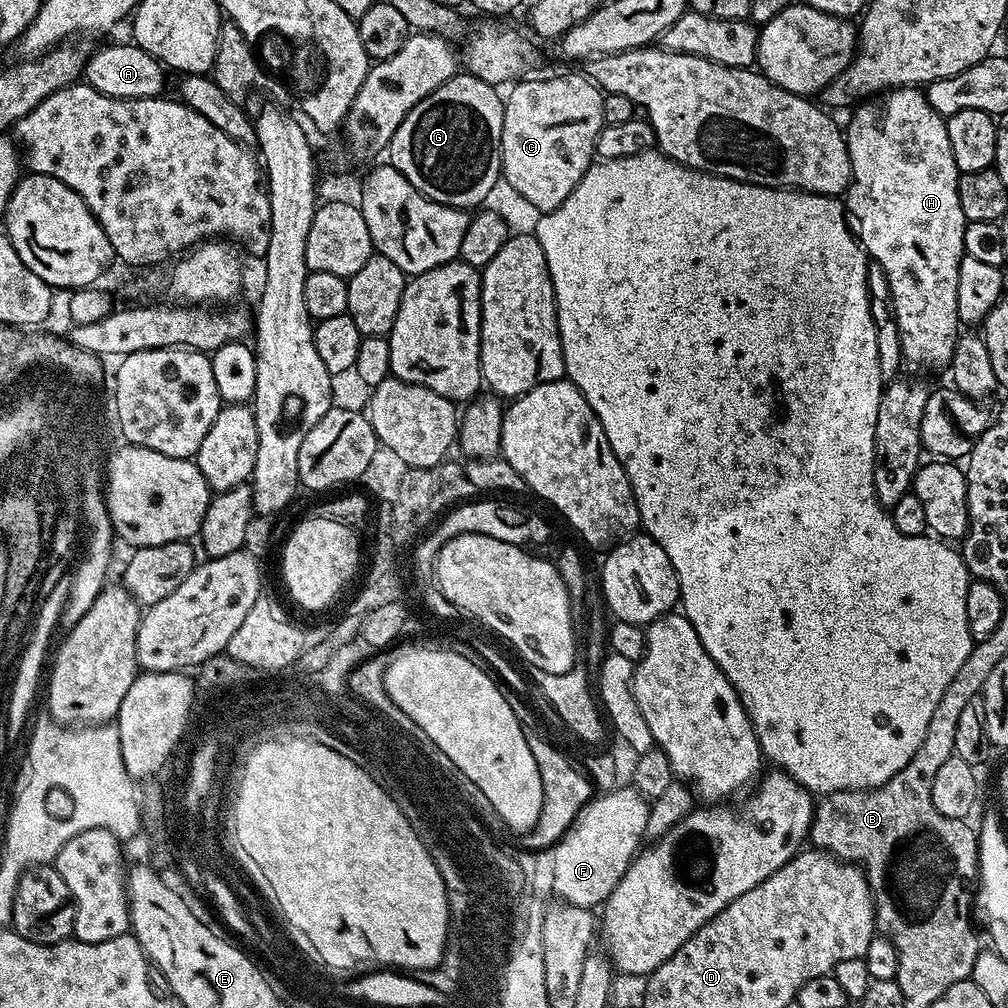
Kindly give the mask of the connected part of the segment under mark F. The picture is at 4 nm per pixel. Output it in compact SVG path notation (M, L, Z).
M617 786L609 792L597 795L588 801L574 818L563 838L551 849L552 855L552 888L559 899L566 904L589 910L603 905L608 895L615 890L618 882L626 874L634 857L641 851L640 839L645 839L648 831L649 801L631 786Z

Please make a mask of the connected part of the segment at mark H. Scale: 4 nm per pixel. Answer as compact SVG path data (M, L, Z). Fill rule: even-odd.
M919 87L891 89L883 100L881 108L875 108L872 102L861 103L851 113L853 116L848 128L846 124L852 167L852 181L848 183L846 193L846 212L858 229L860 247L886 274L892 295L892 315L898 326L905 361L920 368L944 370L949 367L956 340L962 331L958 318L958 266L965 256L966 223L962 202L958 202L962 173L954 162L954 150L950 150L947 119L930 106L927 95Z

